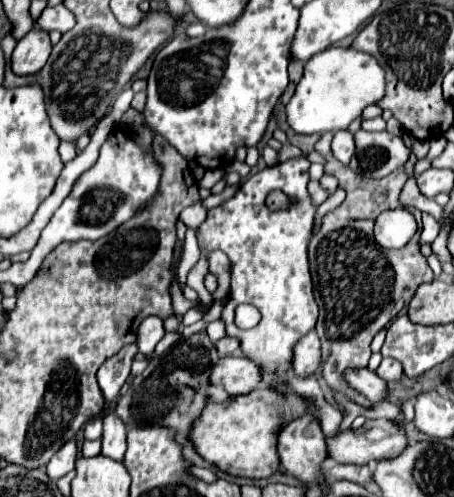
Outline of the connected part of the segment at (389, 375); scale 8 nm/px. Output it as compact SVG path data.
M383 358L383 362L377 368L377 376L385 382L397 382L403 376L401 364L397 364L393 358Z

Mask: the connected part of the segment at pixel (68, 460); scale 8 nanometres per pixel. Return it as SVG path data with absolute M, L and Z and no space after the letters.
M69 440L61 446L61 450L49 460L47 464L47 474L53 480L59 480L61 476L65 476L69 470L75 468L75 458L77 458L77 442Z

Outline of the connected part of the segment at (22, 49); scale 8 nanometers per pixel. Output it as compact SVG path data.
M33 28L29 34L25 34L13 52L13 72L15 74L35 74L45 66L47 58L51 54L51 40L49 34L41 28Z

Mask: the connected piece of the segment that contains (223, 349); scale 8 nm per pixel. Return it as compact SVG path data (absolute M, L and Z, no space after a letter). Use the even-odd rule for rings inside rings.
M221 338L219 342L217 342L217 350L219 350L219 354L221 356L229 356L229 354L237 354L237 350L239 350L239 346L241 346L241 342L237 340L237 338Z

